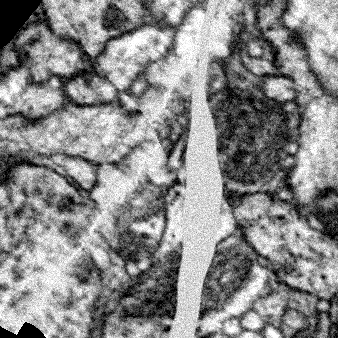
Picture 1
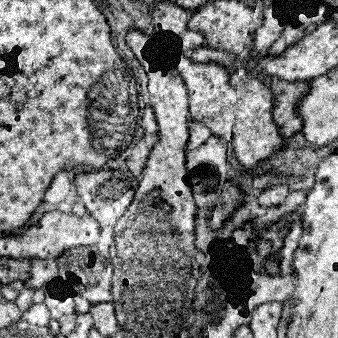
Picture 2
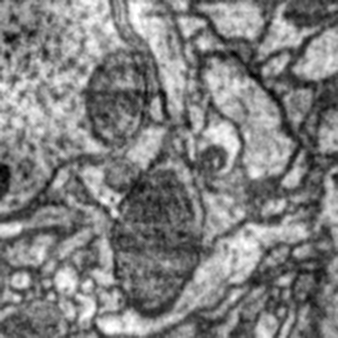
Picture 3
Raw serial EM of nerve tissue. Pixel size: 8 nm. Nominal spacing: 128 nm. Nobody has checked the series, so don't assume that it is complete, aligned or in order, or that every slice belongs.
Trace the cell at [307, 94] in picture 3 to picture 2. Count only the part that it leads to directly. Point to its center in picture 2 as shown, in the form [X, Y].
[284, 114]

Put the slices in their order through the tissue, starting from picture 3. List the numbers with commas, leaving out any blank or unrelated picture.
3, 2, 1

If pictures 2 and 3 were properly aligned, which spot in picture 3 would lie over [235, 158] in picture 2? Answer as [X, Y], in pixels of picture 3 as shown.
[233, 171]

